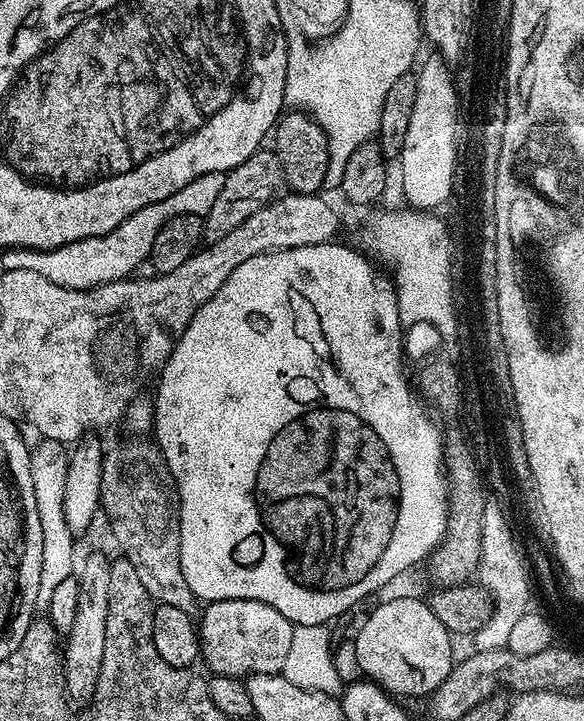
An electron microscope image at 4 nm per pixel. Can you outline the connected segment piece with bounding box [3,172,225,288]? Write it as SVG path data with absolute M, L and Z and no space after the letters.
M222 172L202 174L202 178L194 178L189 184L182 186L182 190L170 194L170 198L162 198L162 202L142 206L142 210L130 214L130 218L126 218L114 230L101 236L70 242L61 248L14 248L5 251L3 267L34 270L34 274L42 274L42 278L50 278L50 282L63 288L93 288L99 284L109 284L131 277L133 273L137 279L154 277L158 273L149 257L152 255L154 238L158 238L158 230L162 230L165 222L175 216L207 216L210 206L214 206L214 201L222 191L224 178L225 173Z

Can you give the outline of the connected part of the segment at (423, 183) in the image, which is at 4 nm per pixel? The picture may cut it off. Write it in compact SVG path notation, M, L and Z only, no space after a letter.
M439 54L431 55L419 61L415 73L414 110L410 113L410 126L406 129L406 142L400 155L405 187L403 199L416 210L436 210L439 204L451 201L454 196L452 183L458 147L456 111L462 108L462 103L449 61Z

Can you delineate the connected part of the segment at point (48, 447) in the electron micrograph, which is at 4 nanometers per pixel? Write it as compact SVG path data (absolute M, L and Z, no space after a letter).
M57 440L39 441L40 445L37 448L33 447L30 452L30 478L34 478L34 503L38 505L38 522L42 526L42 574L38 582L38 598L37 605L44 606L48 604L56 596L56 591L63 586L64 583L71 581L74 576L74 561L76 556L76 544L74 535L67 525L65 507L63 506L63 499L65 497L66 474L68 459L70 452L65 445L59 444Z

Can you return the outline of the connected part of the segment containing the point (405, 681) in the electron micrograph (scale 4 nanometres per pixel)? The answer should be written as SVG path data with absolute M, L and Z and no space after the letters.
M396 596L380 604L368 616L368 621L356 632L356 664L363 675L397 698L432 695L450 674L453 633L438 622L427 599L416 596Z

